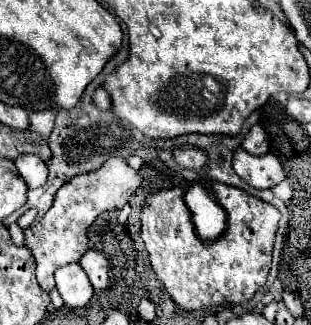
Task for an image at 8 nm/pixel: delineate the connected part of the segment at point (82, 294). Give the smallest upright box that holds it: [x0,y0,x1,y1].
[56,264,92,308]

